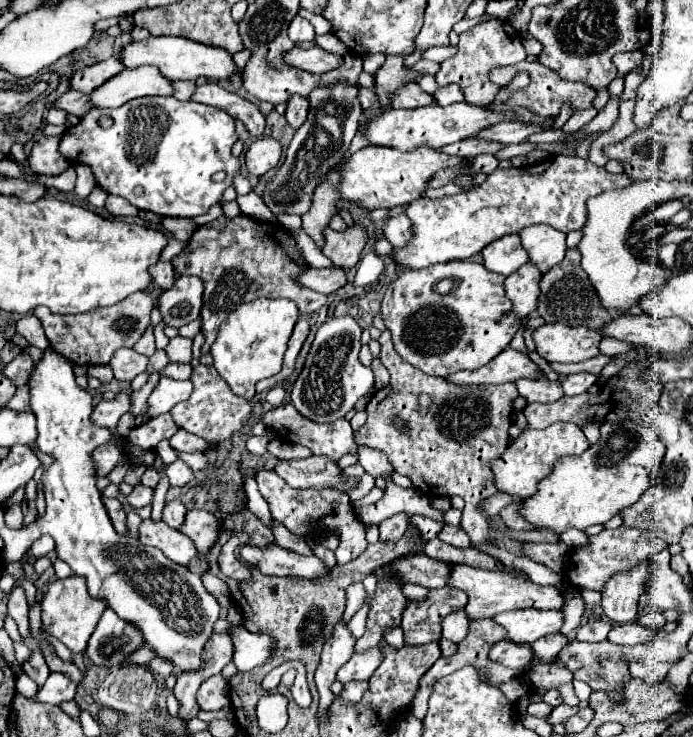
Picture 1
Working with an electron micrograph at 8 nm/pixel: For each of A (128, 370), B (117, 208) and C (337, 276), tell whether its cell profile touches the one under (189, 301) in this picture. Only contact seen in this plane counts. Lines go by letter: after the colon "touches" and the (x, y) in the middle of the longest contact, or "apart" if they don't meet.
A: apart
B: apart
C: apart

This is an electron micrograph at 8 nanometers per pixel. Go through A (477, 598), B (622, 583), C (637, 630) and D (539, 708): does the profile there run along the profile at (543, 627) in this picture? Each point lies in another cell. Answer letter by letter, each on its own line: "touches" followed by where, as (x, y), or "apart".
A: touches (527, 608)
B: apart
C: apart
D: apart

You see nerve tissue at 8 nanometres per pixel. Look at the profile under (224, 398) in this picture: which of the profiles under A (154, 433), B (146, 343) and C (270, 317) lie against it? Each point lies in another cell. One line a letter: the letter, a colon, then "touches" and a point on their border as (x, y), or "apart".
A: touches (174, 420)
B: apart
C: touches (228, 385)

